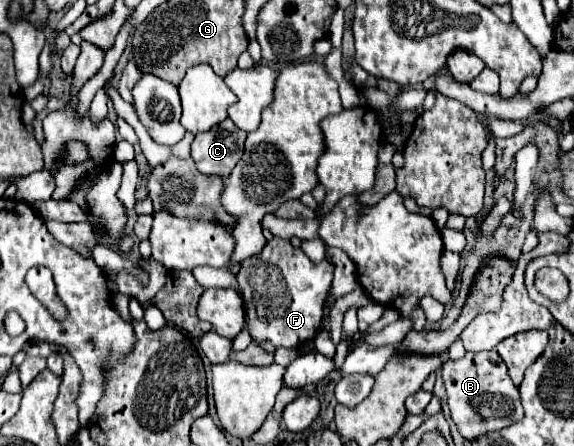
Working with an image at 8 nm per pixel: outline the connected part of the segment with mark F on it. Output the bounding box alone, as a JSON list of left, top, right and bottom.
[237,237,333,347]

